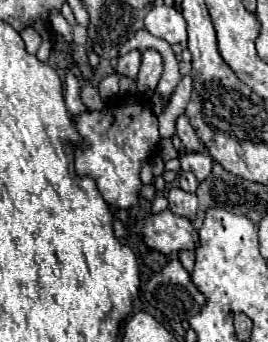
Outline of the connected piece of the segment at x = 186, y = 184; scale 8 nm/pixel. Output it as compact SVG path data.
M181 171L179 173L179 185L181 185L183 191L187 191L187 193L195 193L199 181L197 181L197 177L195 177L191 171Z

